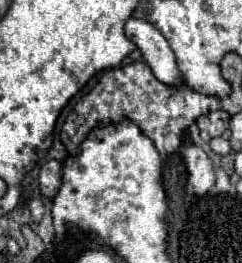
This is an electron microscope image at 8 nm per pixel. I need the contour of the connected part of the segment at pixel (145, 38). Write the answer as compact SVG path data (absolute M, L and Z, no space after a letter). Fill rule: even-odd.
M132 17L126 23L126 37L138 45L144 61L150 65L150 69L158 81L162 81L164 85L170 85L170 87L182 85L182 75L176 67L174 53L172 53L168 41L164 39L164 35L154 25Z

